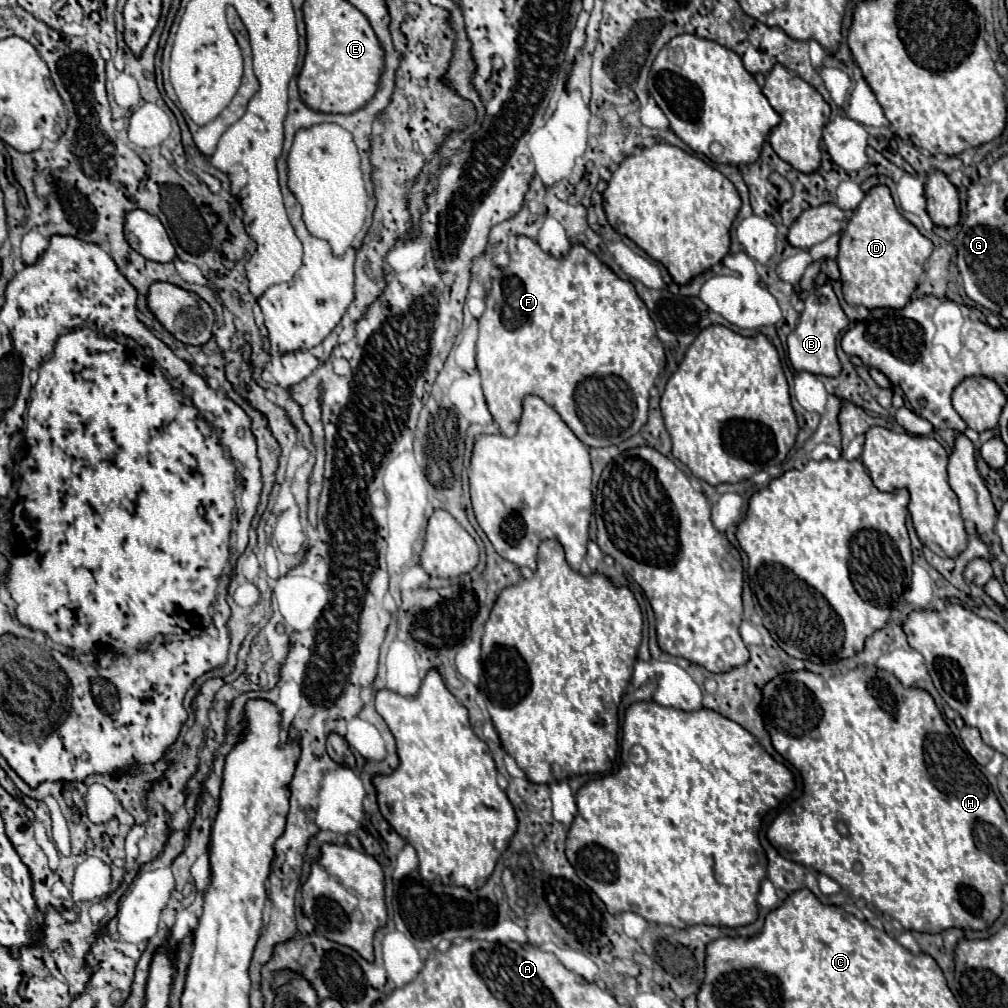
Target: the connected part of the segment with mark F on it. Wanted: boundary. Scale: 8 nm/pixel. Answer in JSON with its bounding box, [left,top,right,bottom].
[476,235,666,447]

